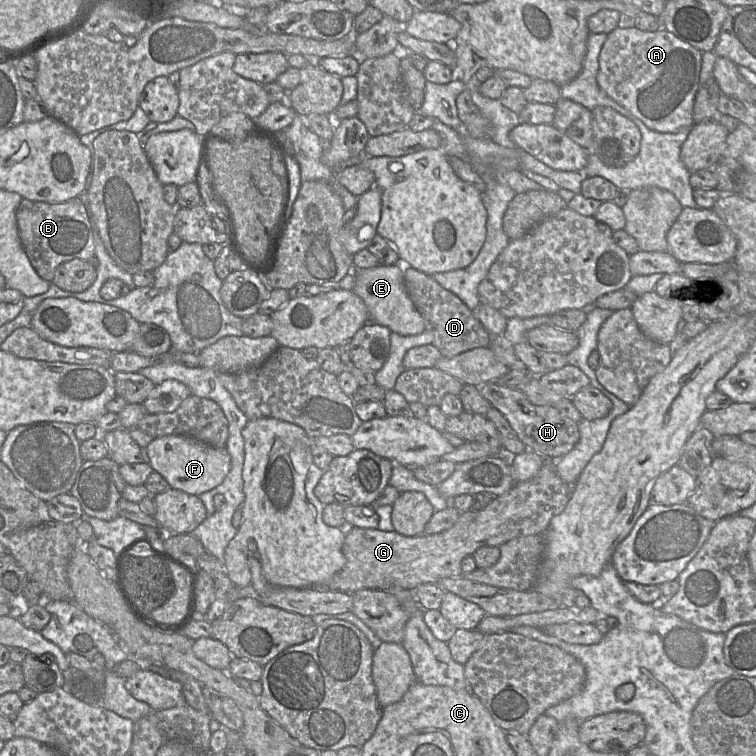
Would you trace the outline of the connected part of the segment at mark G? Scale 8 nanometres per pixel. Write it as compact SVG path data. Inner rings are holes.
M545 459L539 472L530 480L515 483L506 493L494 499L480 511L461 513L457 522L448 530L438 534L420 536L405 536L396 531L382 531L378 528L350 527L345 533L343 554L345 566L329 581L326 589L353 594L362 589L380 589L387 591L403 588L414 591L421 584L437 584L444 578L462 575L461 562L467 556L482 546L497 546L520 536L543 535L551 519L564 511L575 484L564 482L558 475L555 460Z

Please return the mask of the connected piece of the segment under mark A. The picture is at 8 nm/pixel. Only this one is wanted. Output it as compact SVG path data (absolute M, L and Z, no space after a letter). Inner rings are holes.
M617 27L607 34L599 53L597 84L649 129L678 132L694 125L693 108L700 87L702 53L664 28L649 32L636 27Z

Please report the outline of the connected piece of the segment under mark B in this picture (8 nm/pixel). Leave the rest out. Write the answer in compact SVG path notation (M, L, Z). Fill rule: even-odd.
M79 197L62 203L46 203L23 198L16 210L21 244L37 274L51 282L56 268L72 259L92 260L93 226L88 209Z

